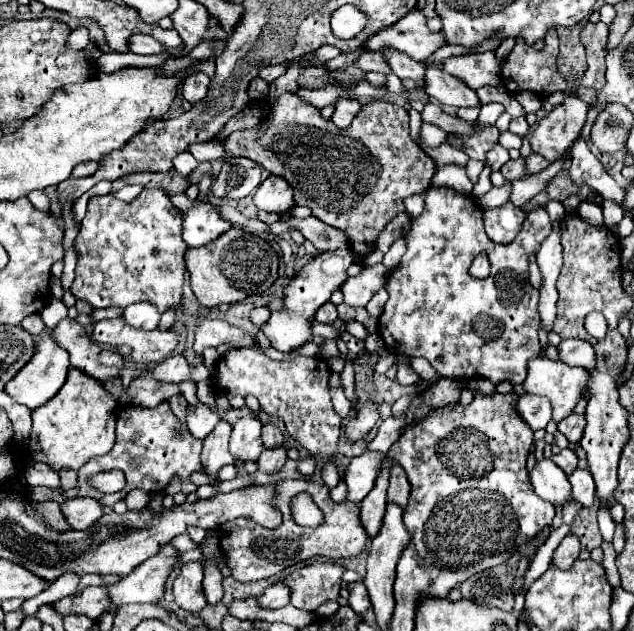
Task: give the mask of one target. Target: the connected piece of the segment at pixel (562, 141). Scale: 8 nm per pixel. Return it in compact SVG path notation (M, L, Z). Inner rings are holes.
M566 97L560 105L556 105L528 135L532 151L548 159L550 163L558 159L566 159L568 149L574 139L578 139L590 105L580 101L578 97Z

